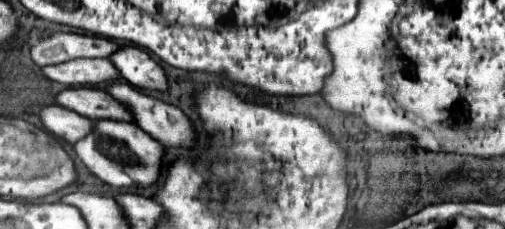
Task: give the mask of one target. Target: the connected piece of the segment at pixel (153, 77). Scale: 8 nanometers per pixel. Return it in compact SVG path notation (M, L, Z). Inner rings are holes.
M124 46L112 58L114 66L122 72L122 78L142 90L168 90L168 78L158 62L154 62L148 52L132 46Z

